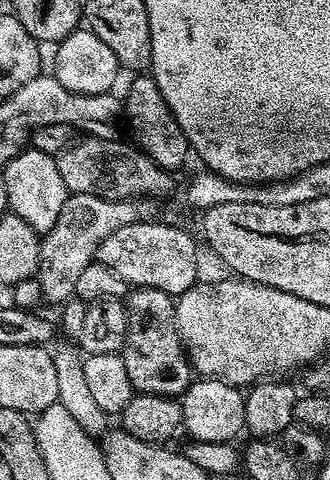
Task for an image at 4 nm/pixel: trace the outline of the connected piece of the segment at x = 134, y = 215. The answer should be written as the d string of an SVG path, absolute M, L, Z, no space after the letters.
M94 194L69 195L68 200L63 204L63 212L59 212L59 220L55 220L55 228L51 228L41 239L41 259L35 277L41 283L41 297L46 303L62 304L74 295L75 284L78 282L80 274L83 273L83 268L87 268L87 264L96 259L99 244L103 244L103 240L107 240L107 236L111 236L111 232L115 232L127 224L142 221L143 214L137 206L140 205L133 200L116 202Z

